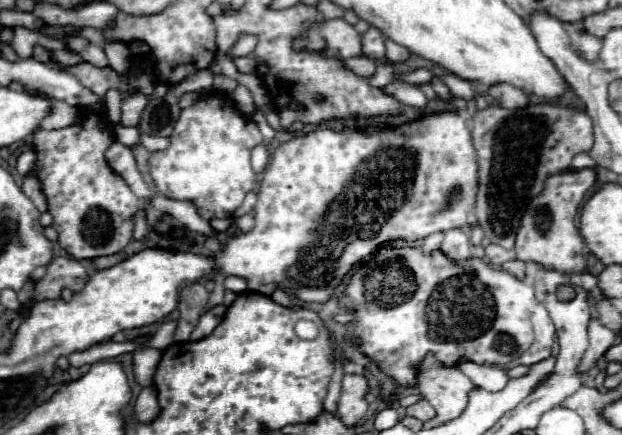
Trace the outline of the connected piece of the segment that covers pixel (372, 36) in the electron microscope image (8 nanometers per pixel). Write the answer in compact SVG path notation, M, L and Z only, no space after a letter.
M370 28L366 34L362 34L362 48L364 48L364 56L372 58L372 60L384 60L386 54L386 46L384 46L384 34L378 28Z

